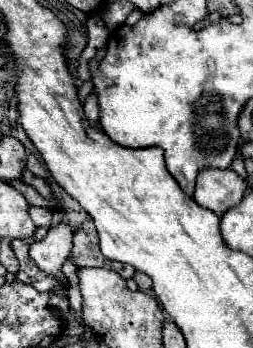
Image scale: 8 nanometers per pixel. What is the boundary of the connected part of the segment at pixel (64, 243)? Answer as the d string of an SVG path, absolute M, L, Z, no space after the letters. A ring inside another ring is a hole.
M58 224L48 228L46 238L30 246L30 258L36 262L36 266L54 278L60 278L60 282L66 288L68 288L68 280L62 274L62 264L70 256L72 236L74 232L68 224Z

